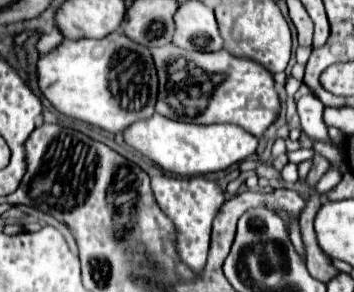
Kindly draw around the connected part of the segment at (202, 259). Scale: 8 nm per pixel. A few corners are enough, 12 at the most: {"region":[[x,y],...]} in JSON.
{"region":[[152,177],[178,231],[178,255],[202,271],[224,201],[206,177]]}

